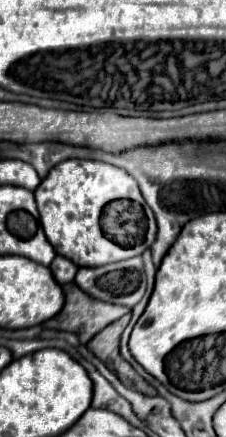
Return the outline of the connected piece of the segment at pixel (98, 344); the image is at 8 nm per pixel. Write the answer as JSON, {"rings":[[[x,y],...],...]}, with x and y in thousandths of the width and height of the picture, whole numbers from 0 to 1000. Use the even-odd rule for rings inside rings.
{"rings":[[[553,719],[544,728],[527,728],[527,737],[500,737],[491,746],[456,751],[420,773],[394,778],[394,801],[438,815],[456,828],[473,828],[473,838],[491,838],[491,847],[509,847],[509,856],[527,860],[535,874],[562,874],[562,883],[580,883],[588,892],[615,892],[650,906],[686,906],[695,892],[642,874],[642,865],[624,865],[597,842],[535,815],[527,805],[527,773],[553,755],[553,746],[571,741],[580,719]]]}

